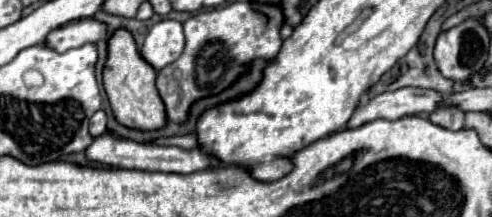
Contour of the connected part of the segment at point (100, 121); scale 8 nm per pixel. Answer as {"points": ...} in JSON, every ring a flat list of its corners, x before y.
{"points":[[97,110,97,112,91,116,89,132,91,132,93,136,101,136,101,134,107,132,107,114,105,114,105,110]]}

